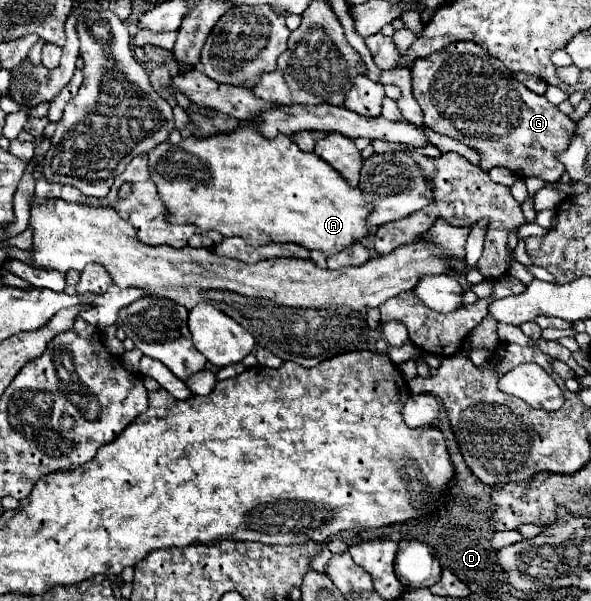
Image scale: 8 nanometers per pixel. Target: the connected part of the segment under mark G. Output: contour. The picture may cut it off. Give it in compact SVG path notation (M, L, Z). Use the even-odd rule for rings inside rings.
M452 42L450 46L432 52L424 58L416 58L412 68L412 94L416 102L424 110L426 126L438 134L450 136L468 148L480 154L480 168L490 170L494 166L502 166L512 170L518 178L536 176L546 182L558 182L564 164L556 158L556 154L564 152L568 140L572 138L572 122L566 114L558 110L558 106L550 104L546 96L538 96L530 92L522 82L516 80L514 72L510 72L500 60L488 54L482 46L474 42Z

